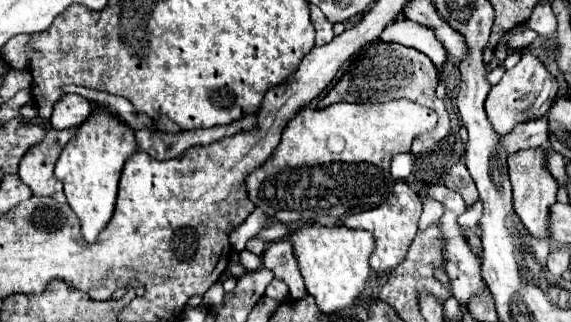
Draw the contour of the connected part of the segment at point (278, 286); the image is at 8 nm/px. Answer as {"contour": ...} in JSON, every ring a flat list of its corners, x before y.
{"contour":[[274,278,274,280,268,284,268,288,266,288,266,296,272,298,272,300,278,300,278,302,284,302,286,296,288,296,288,286,286,286,282,280]]}

